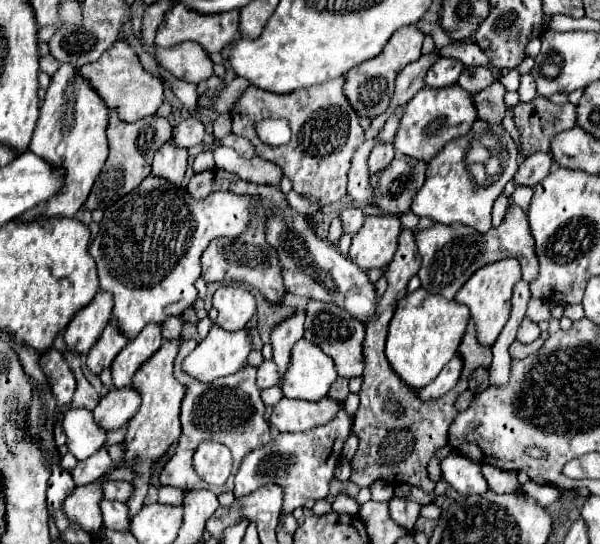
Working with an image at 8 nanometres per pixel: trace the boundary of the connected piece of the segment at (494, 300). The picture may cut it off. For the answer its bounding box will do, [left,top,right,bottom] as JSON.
[454,258,522,346]

